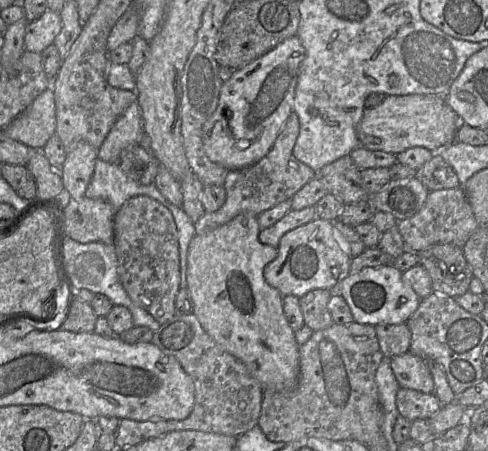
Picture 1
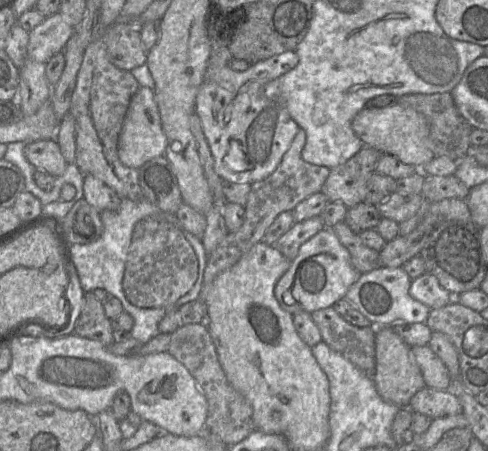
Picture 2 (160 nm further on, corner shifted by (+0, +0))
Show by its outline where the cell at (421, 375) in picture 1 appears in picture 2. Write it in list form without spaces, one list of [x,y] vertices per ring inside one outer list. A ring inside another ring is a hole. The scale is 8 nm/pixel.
[[[429,345],[413,346],[411,351],[421,370],[426,387],[452,390],[453,380],[446,366]]]

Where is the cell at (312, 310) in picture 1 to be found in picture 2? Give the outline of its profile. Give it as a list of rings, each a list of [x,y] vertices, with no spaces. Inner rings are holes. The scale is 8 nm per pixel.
[[[334,307],[316,310],[311,316],[320,330],[322,341],[373,378],[376,327],[352,325]]]

